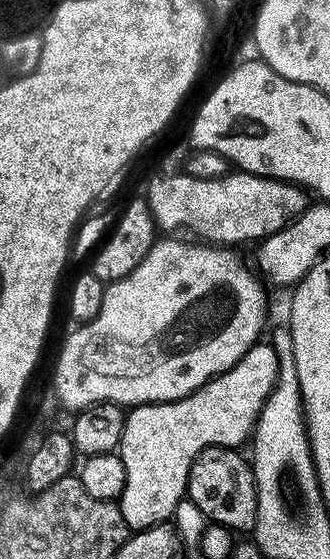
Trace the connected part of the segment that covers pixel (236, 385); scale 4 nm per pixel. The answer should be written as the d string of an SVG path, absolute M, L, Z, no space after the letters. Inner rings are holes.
M261 340L230 370L209 379L186 398L134 406L126 413L119 453L123 468L127 468L127 484L119 505L130 531L168 522L176 515L177 505L189 489L189 469L199 452L209 446L241 448L250 441L278 372L275 348Z

